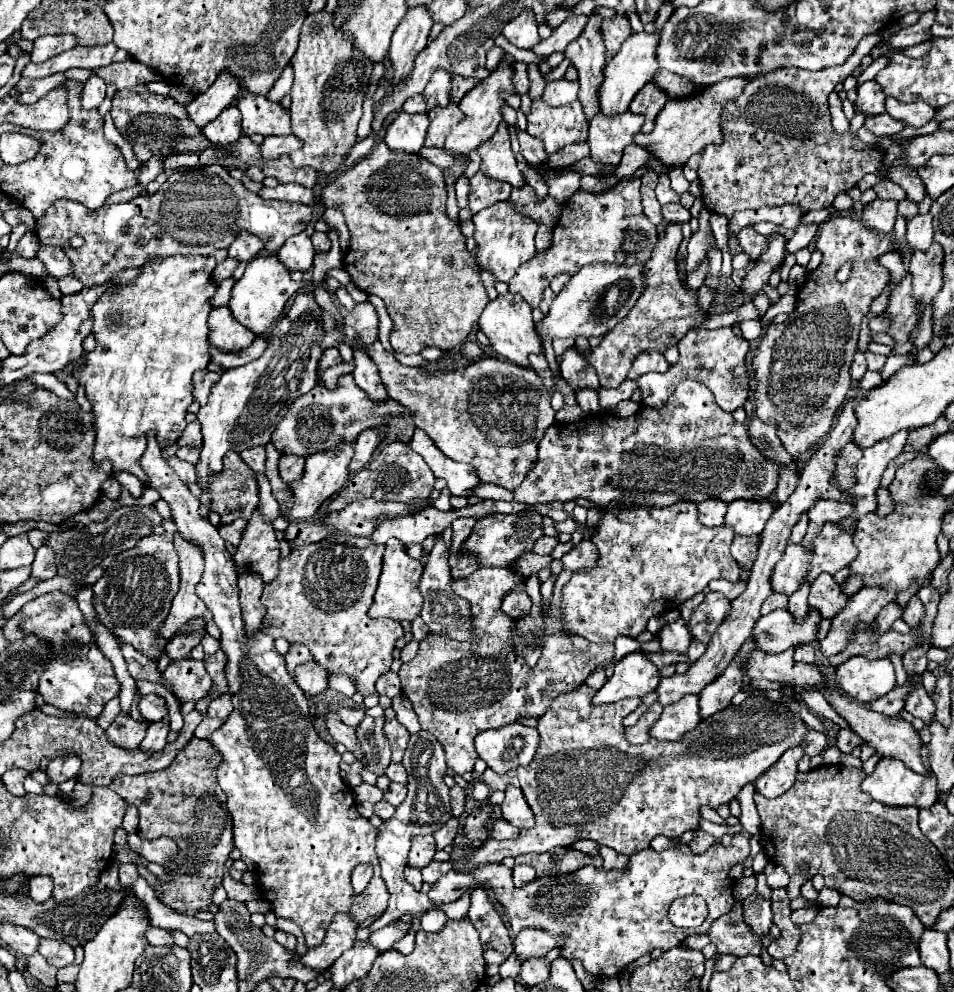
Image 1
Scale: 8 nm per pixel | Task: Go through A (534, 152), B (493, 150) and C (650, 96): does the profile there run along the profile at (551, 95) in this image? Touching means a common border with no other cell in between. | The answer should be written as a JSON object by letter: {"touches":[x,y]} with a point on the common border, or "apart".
{"A":"apart","B":"apart","C":"apart"}

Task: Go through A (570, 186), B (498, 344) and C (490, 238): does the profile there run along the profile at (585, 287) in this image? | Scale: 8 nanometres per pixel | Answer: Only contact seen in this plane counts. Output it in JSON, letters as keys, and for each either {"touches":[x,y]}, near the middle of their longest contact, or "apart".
{"A":"apart","B":{"touches":[536,333]},"C":"apart"}

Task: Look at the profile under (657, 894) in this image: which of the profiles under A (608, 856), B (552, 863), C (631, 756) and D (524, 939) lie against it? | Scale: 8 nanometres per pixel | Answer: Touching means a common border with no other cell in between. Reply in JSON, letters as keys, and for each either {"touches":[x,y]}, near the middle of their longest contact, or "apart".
{"A":{"touches":[617,868]},"B":{"touches":[570,871]},"C":{"touches":[487,863]},"D":{"touches":[543,931]}}

